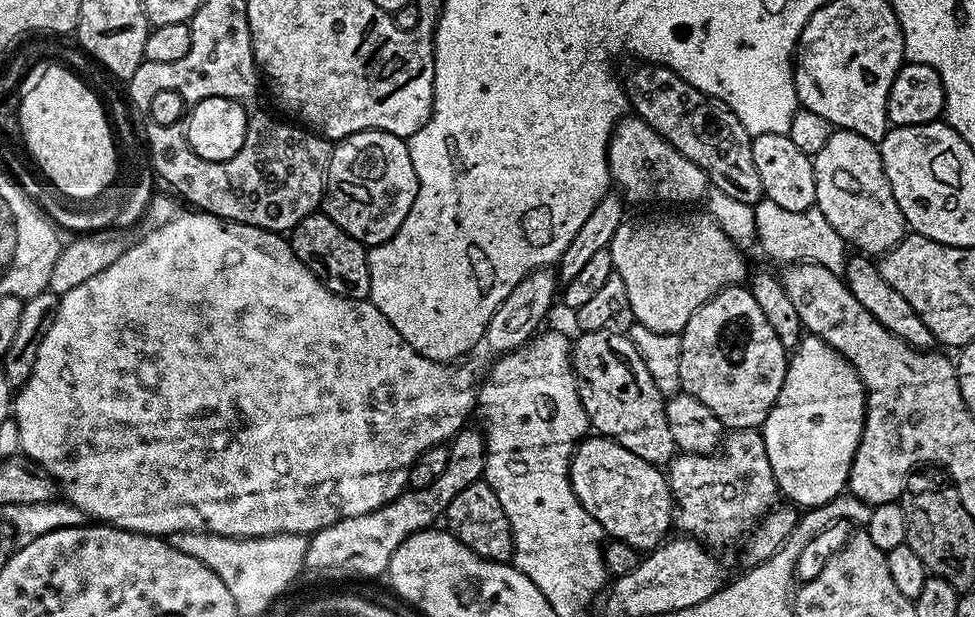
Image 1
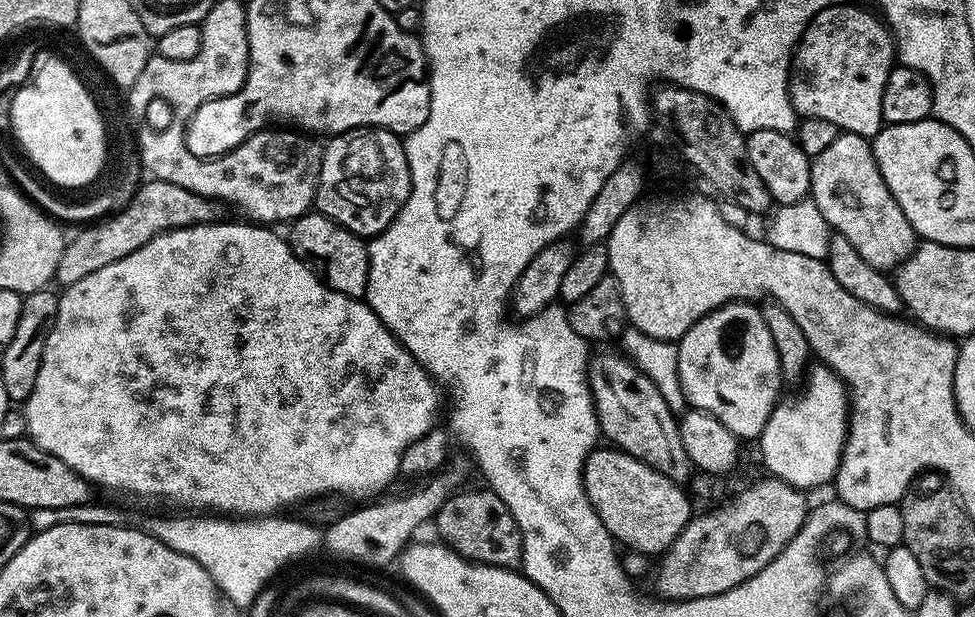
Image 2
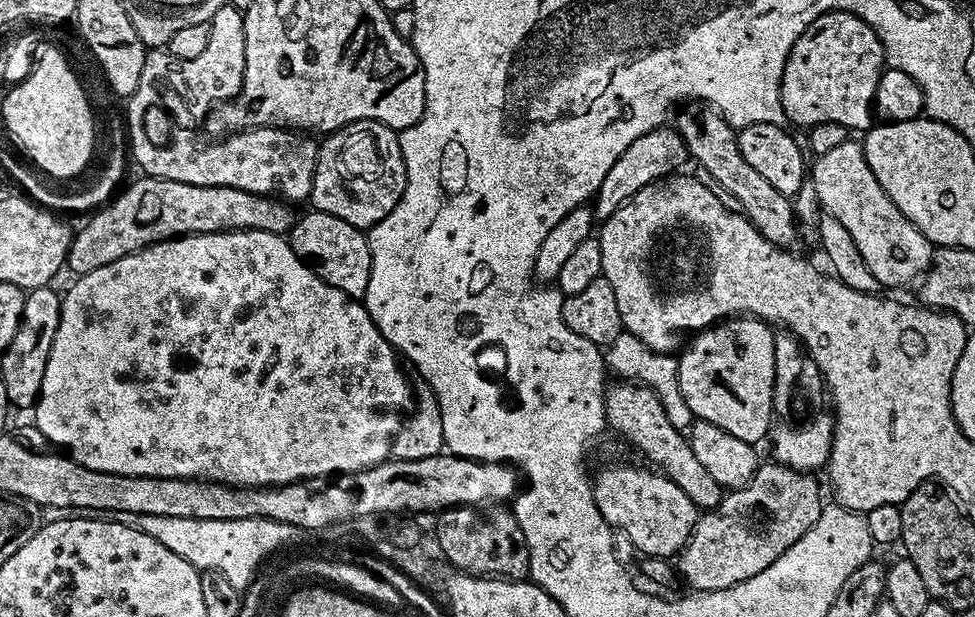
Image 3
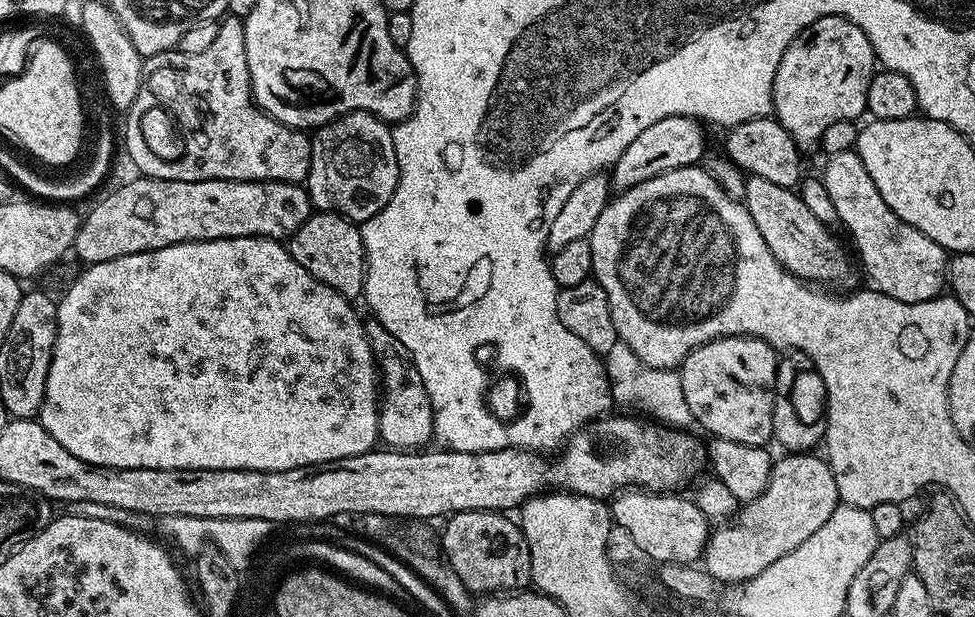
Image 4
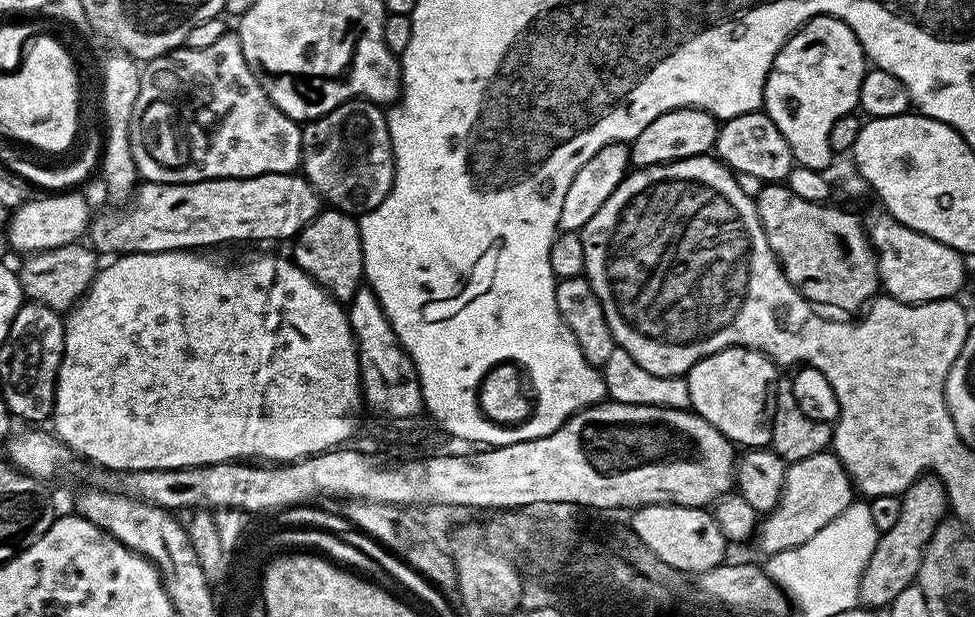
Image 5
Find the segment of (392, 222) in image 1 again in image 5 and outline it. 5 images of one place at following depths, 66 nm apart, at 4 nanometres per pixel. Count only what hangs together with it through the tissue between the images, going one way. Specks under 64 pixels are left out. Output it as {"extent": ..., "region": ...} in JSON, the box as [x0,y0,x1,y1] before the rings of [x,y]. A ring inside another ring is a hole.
{"extent":[302,100,396,214],"region":[[[347,100],[342,106],[330,110],[330,114],[317,120],[307,121],[303,125],[302,146],[304,147],[302,161],[304,179],[312,183],[321,201],[335,211],[363,214],[374,210],[384,201],[386,194],[390,194],[396,171],[388,117],[381,105],[371,104],[368,100]]]}

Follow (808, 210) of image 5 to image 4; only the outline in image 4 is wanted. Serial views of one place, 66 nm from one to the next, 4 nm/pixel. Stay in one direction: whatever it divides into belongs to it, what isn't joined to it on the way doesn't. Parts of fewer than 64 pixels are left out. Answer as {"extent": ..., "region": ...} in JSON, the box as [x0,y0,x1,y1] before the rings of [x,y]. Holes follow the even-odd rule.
{"extent":[742,176,852,286],"region":[[[748,176],[745,181],[742,203],[750,218],[754,218],[758,234],[762,234],[766,246],[770,246],[770,254],[785,272],[816,286],[851,282],[852,264],[847,250],[829,225],[818,222],[818,218],[806,210],[806,202],[802,202],[799,194],[790,188],[774,186],[774,182],[766,182],[766,178]]]}

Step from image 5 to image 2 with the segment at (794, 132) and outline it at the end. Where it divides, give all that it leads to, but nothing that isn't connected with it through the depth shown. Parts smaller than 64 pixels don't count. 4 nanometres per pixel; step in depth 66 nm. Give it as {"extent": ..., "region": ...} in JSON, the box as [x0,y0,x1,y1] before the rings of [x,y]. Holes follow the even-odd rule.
{"extent":[788,2,896,138],"region":[[[838,2],[808,23],[792,54],[788,93],[797,117],[826,118],[845,132],[871,138],[884,124],[882,90],[896,60],[896,45],[883,19],[865,8]]]}

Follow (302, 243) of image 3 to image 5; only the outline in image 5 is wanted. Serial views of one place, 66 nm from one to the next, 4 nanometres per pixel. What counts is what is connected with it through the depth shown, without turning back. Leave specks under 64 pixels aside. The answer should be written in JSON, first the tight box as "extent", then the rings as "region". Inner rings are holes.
{"extent":[291,210,364,302],"region":[[[322,210],[294,237],[291,259],[303,272],[310,274],[335,300],[350,302],[362,287],[364,255],[360,226],[355,215]],[[296,244],[296,245],[295,245]]]}

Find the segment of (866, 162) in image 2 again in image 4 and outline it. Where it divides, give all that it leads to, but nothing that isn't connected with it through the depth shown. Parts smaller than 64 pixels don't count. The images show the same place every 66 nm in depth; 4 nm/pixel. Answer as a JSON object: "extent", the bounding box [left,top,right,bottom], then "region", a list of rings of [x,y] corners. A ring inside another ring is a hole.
{"extent":[822,152,950,304],"region":[[[857,152],[834,154],[828,156],[826,162],[828,165],[822,171],[826,194],[830,194],[834,210],[838,210],[842,228],[856,243],[860,264],[872,279],[871,287],[890,298],[898,298],[898,302],[911,304],[934,300],[941,295],[946,288],[950,263],[949,253],[943,246],[926,238],[922,230],[902,222],[898,214],[886,206],[882,194],[878,194],[878,186],[874,186],[874,178],[866,174],[866,166],[862,166],[862,158]]]}

